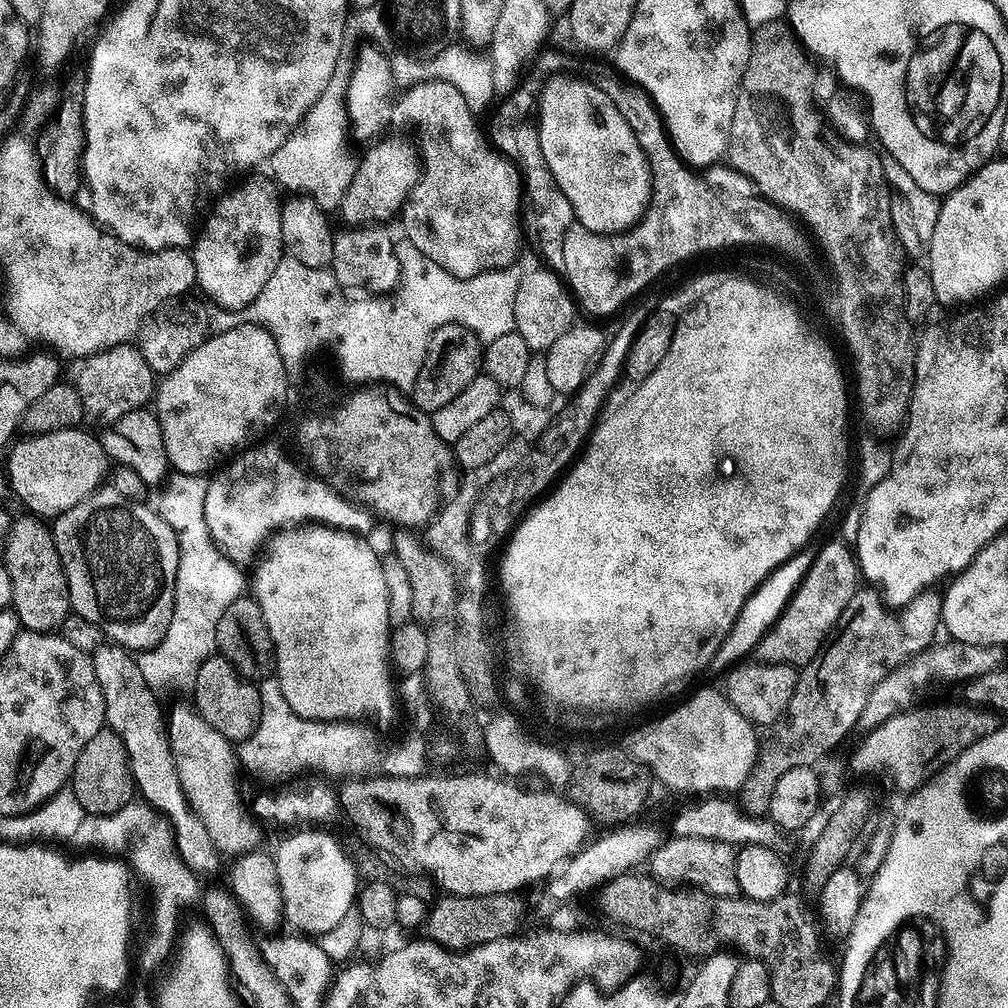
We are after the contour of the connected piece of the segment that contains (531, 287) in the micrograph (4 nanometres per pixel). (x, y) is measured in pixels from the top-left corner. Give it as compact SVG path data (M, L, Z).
M541 267L533 272L525 271L521 275L518 294L514 294L514 330L522 334L526 346L533 353L543 354L550 346L554 346L554 342L558 342L558 338L562 338L562 334L566 334L566 330L570 330L577 323L578 307L565 281L555 271Z

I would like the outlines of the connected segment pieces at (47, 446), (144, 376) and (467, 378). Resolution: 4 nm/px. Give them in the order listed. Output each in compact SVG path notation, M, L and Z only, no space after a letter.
M77 426L32 434L24 438L28 440L17 439L11 445L7 479L14 496L16 492L17 498L28 507L25 509L29 513L41 518L59 518L103 485L100 483L108 472L110 461L105 456L99 439L82 429L83 427Z
M125 342L103 348L81 364L84 365L74 377L74 383L89 421L101 420L101 425L107 426L122 418L122 414L153 403L158 380L135 343Z
M444 324L432 331L432 337L426 346L426 358L422 362L422 366L418 370L418 378L410 390L410 399L422 412L429 414L437 412L442 406L446 406L446 402L452 402L462 390L466 390L466 386L470 386L470 382L474 382L474 378L481 375L481 372L481 341L477 340L476 335L462 327L461 324Z

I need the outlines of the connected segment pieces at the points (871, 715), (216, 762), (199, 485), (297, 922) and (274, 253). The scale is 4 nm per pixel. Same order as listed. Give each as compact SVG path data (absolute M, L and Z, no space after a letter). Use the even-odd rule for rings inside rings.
M947 642L948 644L933 643L924 649L911 660L900 665L896 671L892 672L870 694L866 706L860 714L861 725L865 729L871 730L877 724L886 722L891 716L897 715L901 710L907 709L911 702L911 696L916 690L924 688L931 682L932 676L941 676L944 680L960 680L967 682L975 677L990 675L1001 667L1005 649L997 646L994 648L983 648L972 644L957 644Z
M199 711L172 712L166 716L168 741L172 754L176 758L176 769L180 775L180 787L193 812L212 836L221 853L243 854L257 847L260 832L256 829L257 821L244 809L239 800L240 792L235 788L238 752L233 741L228 740L214 726L207 724L200 717ZM256 823L256 824L255 824Z
M173 471L167 477L163 485L164 494L158 503L160 517L174 530L178 538L178 578L176 579L176 593L174 594L174 610L170 618L170 626L166 626L166 634L162 642L154 647L141 651L138 663L145 680L157 682L161 680L164 684L173 684L176 688L184 688L195 681L198 670L217 651L216 635L218 634L218 622L222 622L222 614L234 602L246 588L246 576L241 569L233 564L219 548L216 547L210 534L210 526L206 526L206 490L208 480L203 475L195 476L185 472Z
M312 830L316 832L300 832L297 836L290 836L282 841L274 851L274 865L276 879L280 881L280 897L284 899L286 920L293 924L295 931L307 934L312 938L324 936L328 931L334 930L354 906L358 896L358 883L356 884L357 865L350 855L349 849L340 845L328 830Z
M267 179L243 180L239 181L241 184L237 188L229 187L215 201L216 209L214 204L190 248L199 291L204 291L212 299L211 303L215 307L229 310L243 310L250 302L254 302L254 298L258 298L262 286L266 286L266 278L270 278L274 266L281 260L284 247L280 226L282 204L280 200L276 201L276 196L272 193L273 185Z

